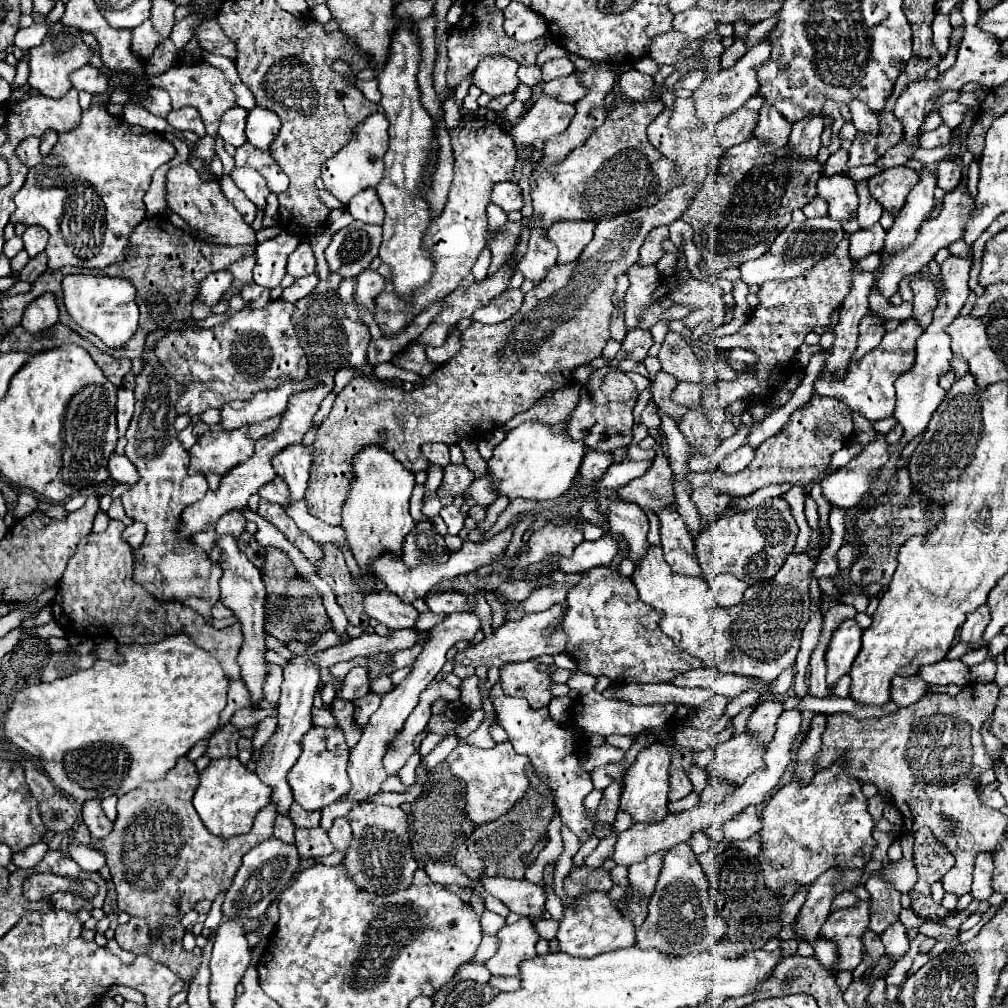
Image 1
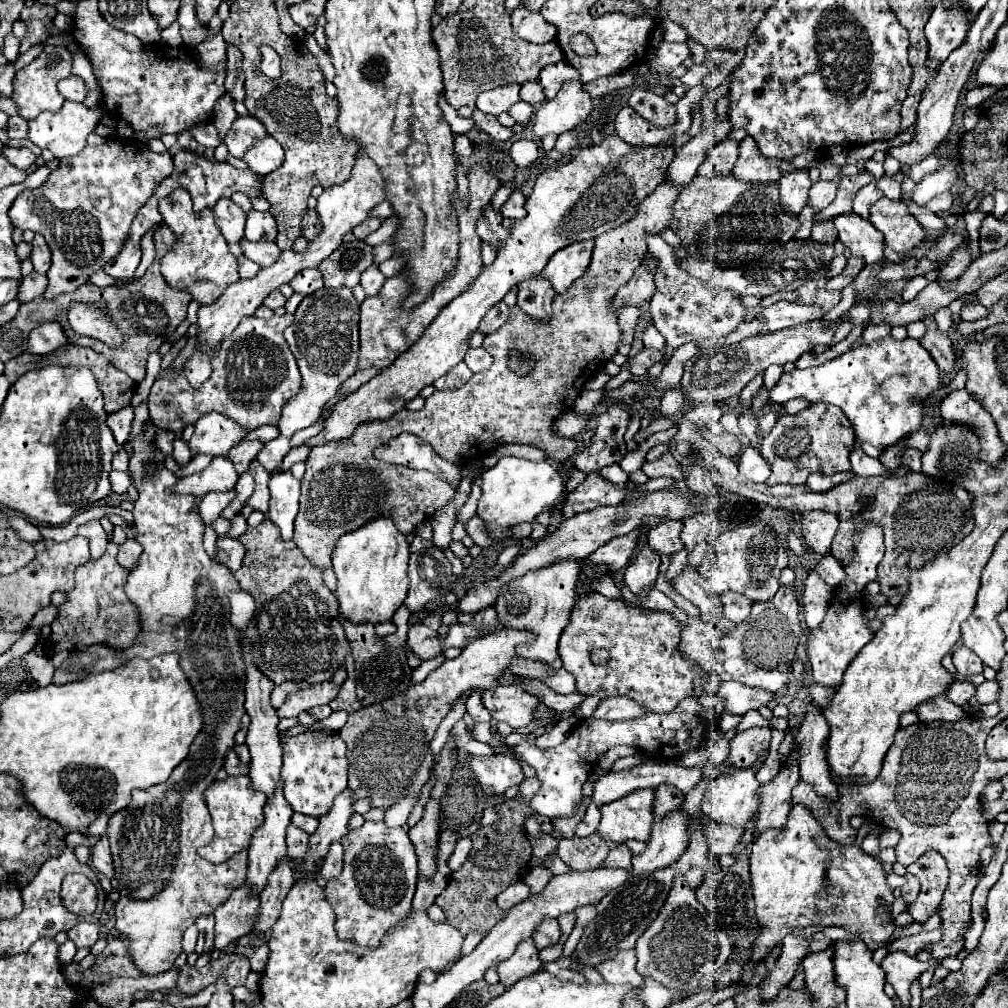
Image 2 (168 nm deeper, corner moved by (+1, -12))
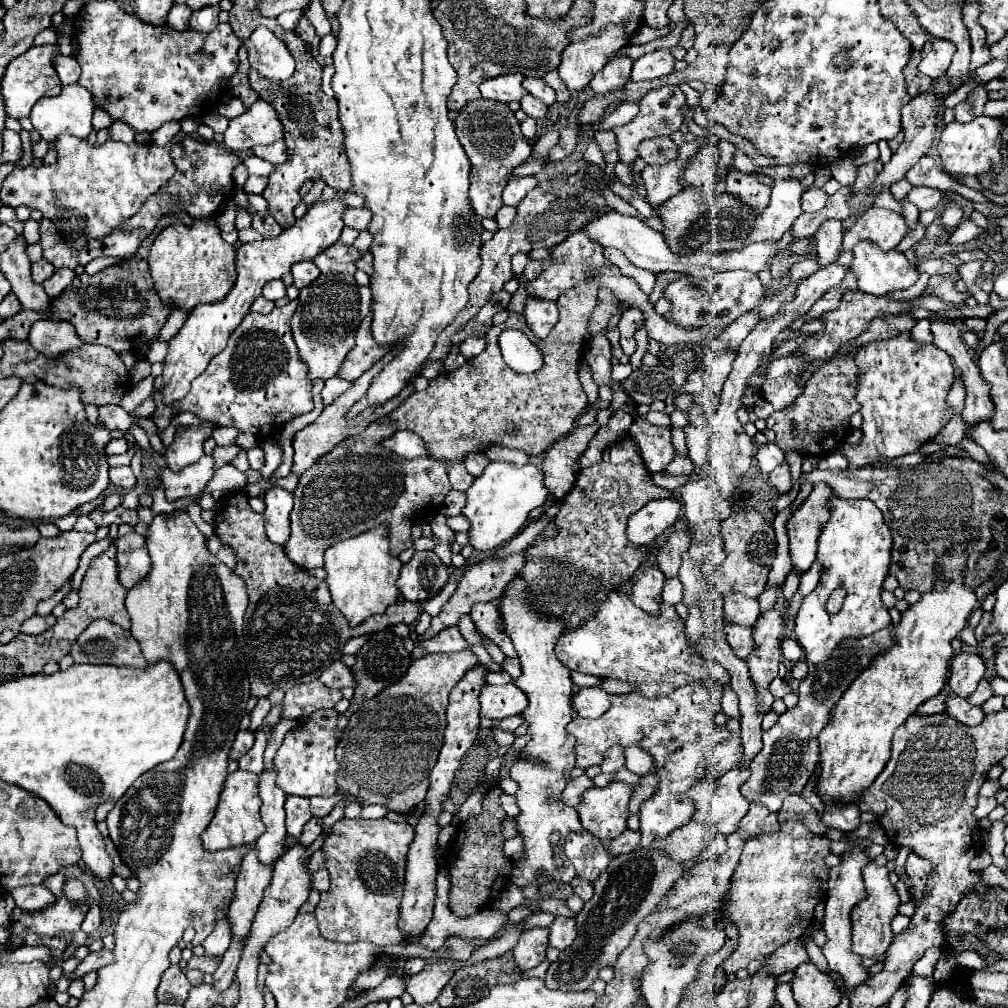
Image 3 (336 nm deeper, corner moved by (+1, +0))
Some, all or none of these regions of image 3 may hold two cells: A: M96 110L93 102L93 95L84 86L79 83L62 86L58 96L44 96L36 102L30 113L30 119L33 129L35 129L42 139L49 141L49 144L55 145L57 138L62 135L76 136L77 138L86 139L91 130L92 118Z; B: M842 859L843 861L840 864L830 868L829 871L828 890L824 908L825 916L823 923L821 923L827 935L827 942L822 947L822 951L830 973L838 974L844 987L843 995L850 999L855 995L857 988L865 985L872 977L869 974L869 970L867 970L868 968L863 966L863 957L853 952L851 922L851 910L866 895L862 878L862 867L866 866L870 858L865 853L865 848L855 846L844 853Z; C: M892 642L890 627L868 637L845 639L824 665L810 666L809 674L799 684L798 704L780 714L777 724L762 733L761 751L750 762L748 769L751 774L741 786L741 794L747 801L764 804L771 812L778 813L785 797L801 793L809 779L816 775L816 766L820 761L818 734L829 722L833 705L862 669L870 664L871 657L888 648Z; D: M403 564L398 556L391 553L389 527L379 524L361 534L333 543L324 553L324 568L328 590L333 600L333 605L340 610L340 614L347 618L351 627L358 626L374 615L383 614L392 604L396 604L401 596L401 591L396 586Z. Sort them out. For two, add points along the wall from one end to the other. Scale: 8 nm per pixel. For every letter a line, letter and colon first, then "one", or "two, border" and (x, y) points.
A: one
B: one
C: one
D: one

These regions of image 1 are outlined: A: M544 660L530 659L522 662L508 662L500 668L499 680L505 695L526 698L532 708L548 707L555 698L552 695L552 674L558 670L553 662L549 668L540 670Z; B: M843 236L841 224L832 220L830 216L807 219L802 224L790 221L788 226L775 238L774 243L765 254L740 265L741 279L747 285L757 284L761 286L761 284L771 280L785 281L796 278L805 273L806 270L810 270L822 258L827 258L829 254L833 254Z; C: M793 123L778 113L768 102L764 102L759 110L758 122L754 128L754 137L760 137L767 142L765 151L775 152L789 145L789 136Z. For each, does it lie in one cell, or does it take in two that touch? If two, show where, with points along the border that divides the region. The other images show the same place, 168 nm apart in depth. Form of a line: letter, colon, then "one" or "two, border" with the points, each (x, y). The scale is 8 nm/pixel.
A: one
B: one
C: one

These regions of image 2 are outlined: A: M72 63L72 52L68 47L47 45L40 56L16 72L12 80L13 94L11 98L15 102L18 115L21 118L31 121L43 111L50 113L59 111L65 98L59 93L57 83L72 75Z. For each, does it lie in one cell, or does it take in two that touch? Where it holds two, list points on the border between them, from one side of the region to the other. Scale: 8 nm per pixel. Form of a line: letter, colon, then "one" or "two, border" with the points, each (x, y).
A: one

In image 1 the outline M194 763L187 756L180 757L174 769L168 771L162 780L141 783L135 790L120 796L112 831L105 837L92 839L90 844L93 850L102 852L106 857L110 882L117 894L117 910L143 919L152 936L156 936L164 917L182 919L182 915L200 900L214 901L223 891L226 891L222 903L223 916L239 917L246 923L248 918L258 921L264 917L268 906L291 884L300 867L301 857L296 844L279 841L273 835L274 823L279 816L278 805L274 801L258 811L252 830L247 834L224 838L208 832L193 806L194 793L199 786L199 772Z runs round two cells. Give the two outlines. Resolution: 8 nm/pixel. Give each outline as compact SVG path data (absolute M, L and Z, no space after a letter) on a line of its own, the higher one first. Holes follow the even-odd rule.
M187 756L180 757L174 769L168 771L162 780L141 783L117 802L117 817L112 831L100 839L92 839L90 847L102 852L106 857L111 874L111 883L117 894L117 910L130 914L130 917L143 919L149 926L152 936L156 936L164 917L178 917L193 909L200 900L214 901L218 893L227 891L242 863L244 855L252 848L273 835L274 823L279 816L278 805L270 801L268 806L258 811L252 830L247 834L233 837L219 837L211 834L202 825L198 813L193 806L194 793L199 786L199 772Z
M274 835L252 848L243 856L231 886L226 891L222 903L223 916L239 917L246 923L249 922L248 918L255 918L254 921L258 921L264 917L268 906L291 884L295 874L298 873L300 862L301 857L296 844L279 841Z

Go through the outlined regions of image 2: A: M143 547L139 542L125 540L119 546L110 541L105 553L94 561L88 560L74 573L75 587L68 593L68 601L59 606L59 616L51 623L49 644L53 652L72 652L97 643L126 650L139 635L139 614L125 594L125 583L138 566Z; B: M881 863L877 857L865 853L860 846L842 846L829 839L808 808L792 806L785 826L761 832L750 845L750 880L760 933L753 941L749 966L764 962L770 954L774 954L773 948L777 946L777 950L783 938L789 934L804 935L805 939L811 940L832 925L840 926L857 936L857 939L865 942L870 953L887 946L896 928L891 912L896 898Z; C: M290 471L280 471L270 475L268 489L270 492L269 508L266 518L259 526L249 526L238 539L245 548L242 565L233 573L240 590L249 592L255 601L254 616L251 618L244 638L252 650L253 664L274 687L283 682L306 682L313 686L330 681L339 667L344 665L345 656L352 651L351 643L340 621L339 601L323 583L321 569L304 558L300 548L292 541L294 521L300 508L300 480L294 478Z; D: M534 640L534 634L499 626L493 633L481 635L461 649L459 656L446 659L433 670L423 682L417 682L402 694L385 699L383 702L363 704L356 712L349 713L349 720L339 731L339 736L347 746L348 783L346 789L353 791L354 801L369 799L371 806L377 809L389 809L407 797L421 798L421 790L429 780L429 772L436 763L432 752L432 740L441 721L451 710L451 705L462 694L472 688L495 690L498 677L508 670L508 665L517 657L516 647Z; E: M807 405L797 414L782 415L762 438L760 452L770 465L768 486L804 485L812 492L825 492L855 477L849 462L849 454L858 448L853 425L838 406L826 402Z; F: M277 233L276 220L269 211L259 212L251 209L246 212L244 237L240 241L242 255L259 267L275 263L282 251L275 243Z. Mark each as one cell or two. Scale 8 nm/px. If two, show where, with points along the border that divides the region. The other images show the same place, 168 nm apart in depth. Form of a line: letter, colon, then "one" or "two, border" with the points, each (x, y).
A: two, border (118, 546), (116, 559), (129, 573)
B: one
C: two, border (266, 517), (277, 526), (279, 535), (283, 539), (291, 541)
D: one
E: two, border (850, 471), (829, 475), (811, 473), (804, 481), (804, 484)
F: two, border (243, 237), (255, 242), (262, 240), (274, 242)

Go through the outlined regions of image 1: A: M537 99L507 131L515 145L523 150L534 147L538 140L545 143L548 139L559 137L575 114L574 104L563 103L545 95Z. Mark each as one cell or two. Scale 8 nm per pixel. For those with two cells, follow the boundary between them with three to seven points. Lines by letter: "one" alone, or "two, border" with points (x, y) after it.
A: one

